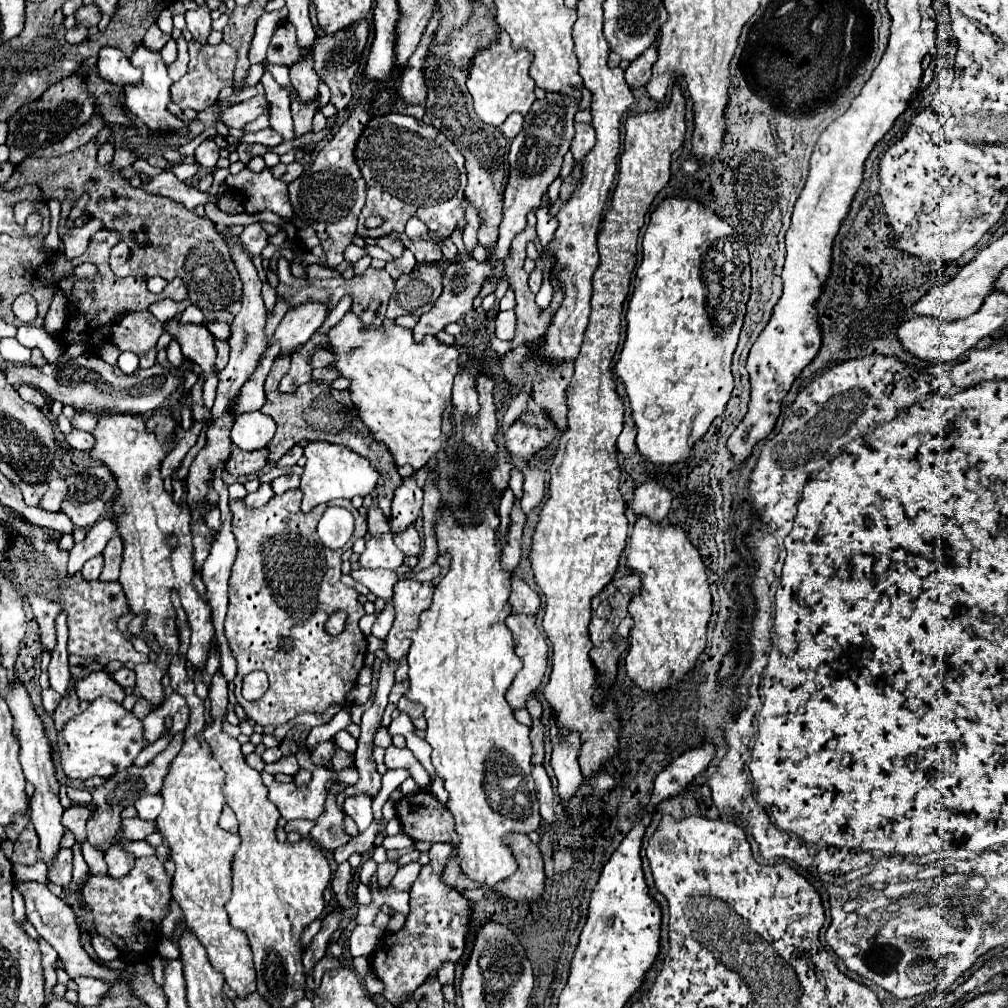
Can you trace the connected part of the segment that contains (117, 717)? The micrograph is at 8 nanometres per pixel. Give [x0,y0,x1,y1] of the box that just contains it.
[58,698,144,780]

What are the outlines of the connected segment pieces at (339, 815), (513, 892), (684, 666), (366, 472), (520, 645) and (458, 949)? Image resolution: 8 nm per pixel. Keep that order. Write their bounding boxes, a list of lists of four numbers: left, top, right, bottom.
[[310,778,350,850],[492,834,544,900],[626,516,712,692],[302,442,378,512],[506,614,548,708],[372,842,470,1004]]

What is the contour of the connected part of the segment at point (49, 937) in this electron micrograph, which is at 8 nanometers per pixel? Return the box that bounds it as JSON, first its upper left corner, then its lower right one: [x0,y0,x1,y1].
[18,882,118,984]

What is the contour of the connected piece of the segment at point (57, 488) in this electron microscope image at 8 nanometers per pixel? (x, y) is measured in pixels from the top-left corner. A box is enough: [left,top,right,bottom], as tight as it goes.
[40,480,68,512]

